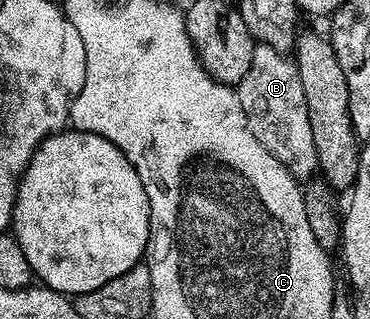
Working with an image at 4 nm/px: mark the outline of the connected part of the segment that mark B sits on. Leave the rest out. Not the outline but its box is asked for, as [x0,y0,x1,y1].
[236,44,319,181]

